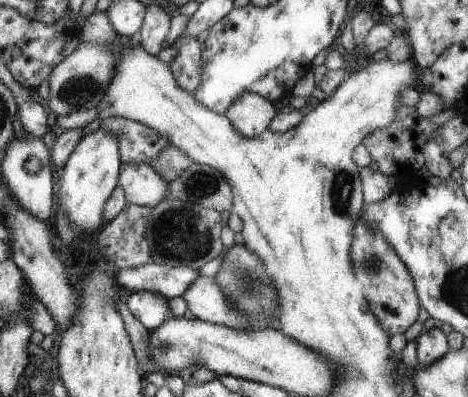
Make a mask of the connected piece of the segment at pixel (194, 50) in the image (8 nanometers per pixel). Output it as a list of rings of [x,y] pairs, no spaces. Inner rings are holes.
[[[184,31],[172,44],[177,54],[168,63],[171,73],[183,90],[193,93],[199,86],[201,47],[195,37],[188,37]]]

